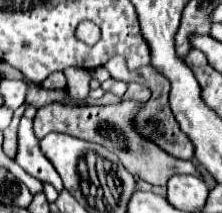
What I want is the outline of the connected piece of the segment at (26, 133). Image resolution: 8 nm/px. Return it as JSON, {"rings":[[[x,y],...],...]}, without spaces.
{"rings":[[[23,117],[19,125],[19,153],[17,163],[35,179],[53,185],[59,193],[63,191],[63,181],[49,159],[39,149],[39,139],[33,133],[33,121]]]}

